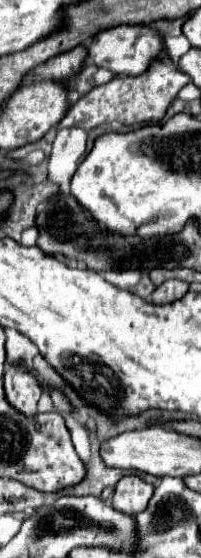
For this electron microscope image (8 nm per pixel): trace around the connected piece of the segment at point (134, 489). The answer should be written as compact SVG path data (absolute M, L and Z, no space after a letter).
M125 475L117 481L113 491L113 507L127 515L137 515L147 509L153 497L153 485L139 475Z

